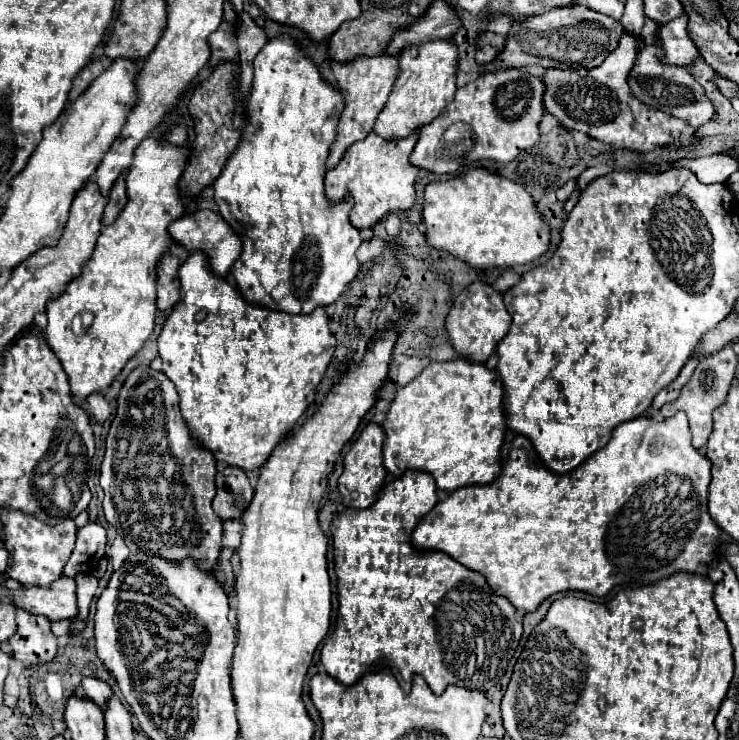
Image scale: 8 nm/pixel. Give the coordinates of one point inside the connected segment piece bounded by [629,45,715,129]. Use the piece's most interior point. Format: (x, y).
(671, 89)

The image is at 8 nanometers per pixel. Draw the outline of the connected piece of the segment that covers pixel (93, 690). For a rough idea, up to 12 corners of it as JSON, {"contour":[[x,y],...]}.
{"contour":[[85,677],[85,697],[101,709],[107,707],[111,687],[95,677]]}

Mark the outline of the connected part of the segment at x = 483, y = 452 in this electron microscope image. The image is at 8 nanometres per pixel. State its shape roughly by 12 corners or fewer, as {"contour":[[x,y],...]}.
{"contour":[[429,363],[381,423],[383,465],[437,489],[487,485],[503,383]]}

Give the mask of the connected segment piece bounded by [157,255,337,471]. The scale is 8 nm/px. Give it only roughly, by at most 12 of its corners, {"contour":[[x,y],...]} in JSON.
{"contour":[[203,267],[157,339],[195,443],[259,469],[315,401],[325,309]]}

